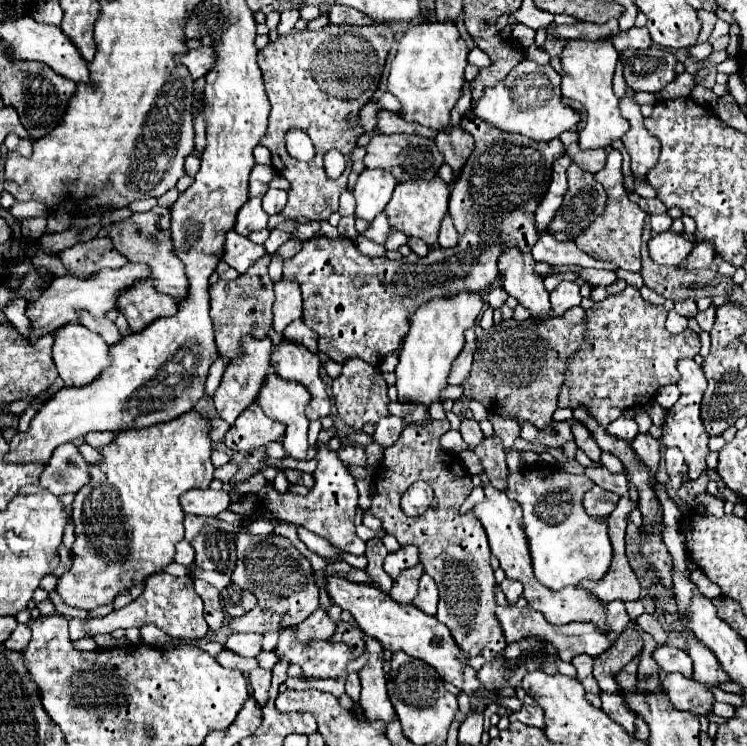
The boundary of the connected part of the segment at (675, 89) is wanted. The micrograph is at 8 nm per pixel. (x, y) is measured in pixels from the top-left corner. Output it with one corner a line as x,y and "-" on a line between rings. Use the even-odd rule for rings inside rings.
682,72
680,76
676,76
676,80
672,80
672,84
668,84
666,88
662,88
660,96
662,98
680,98
680,96
690,96
692,88
696,86
694,76
688,72

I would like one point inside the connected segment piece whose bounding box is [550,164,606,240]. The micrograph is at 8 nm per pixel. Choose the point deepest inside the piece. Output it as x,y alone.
585,198

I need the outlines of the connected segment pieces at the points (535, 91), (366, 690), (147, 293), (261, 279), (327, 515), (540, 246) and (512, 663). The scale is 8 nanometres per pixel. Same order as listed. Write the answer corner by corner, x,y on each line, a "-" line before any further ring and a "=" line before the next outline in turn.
524,58
502,82
486,88
474,106
474,114
500,130
544,142
558,138
580,122
580,114
562,102
560,74
552,66
540,66
530,58
=
362,636
368,652
368,662
358,672
362,682
362,694
360,694
360,706
364,708
364,716
368,720
384,720
386,724
394,718
394,708
386,694
386,680
382,670
382,646
378,640
370,640
370,636
=
140,280
118,296
116,308
126,316
130,330
140,332
160,316
174,316
178,312
176,298
154,290
152,280
=
270,254
254,264
246,274
236,280
218,280
210,286
210,316
216,332
216,346
220,356
234,360
244,336
268,336
272,326
272,304
274,304
274,282
268,276
=
316,444
316,464
318,464
314,470
316,484
306,496
300,496
294,492
278,494
272,488
272,484
268,484
258,494
260,502
264,502
264,508
272,514
272,518
280,522
306,526
310,532
330,540
330,544
340,548
342,552
356,554
356,556
364,554
366,542
356,536
356,526
352,522
356,514
356,506
358,506
358,490
356,490
354,478
350,476
344,462
336,456
336,452
328,448
328,444
=
552,234
540,236
536,246
532,248
532,256
536,262
548,262
552,266
560,264
578,264
584,268
600,268
600,270
618,270
618,266
610,262
592,260
582,250
576,248
574,242
558,242
=
516,640
514,644
508,644
490,664
484,664
482,670
478,670
478,680
488,690
502,690
502,686
508,682
512,686
518,686
526,672
534,672
534,668
546,668
546,672
556,674
558,662
558,650
552,644
546,644
544,640

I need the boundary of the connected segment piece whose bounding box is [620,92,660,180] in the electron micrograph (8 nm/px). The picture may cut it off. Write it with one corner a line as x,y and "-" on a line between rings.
628,92
620,100
620,110
622,110
622,116
630,122
630,130
626,132
626,136
622,136
622,142
630,154
632,174
636,180
646,180
646,174
658,162
660,144
644,128
644,118
640,114
640,106
632,100
632,92

